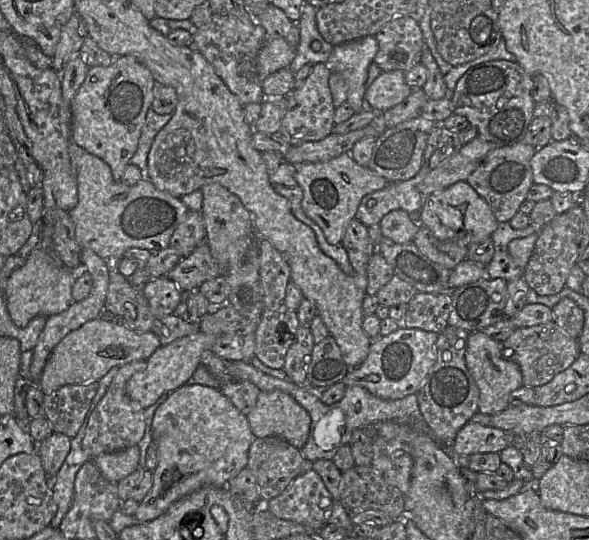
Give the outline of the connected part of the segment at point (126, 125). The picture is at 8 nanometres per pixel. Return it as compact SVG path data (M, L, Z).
M114 57L108 66L88 68L82 85L70 103L71 141L107 163L115 181L122 180L138 149L156 85L149 69L135 57Z

